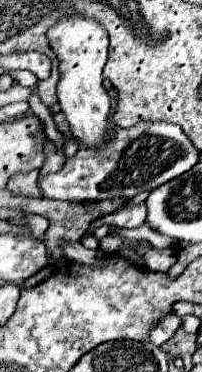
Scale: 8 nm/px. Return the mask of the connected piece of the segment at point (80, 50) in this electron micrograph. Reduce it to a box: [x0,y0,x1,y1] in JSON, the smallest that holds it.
[49,18,111,148]

